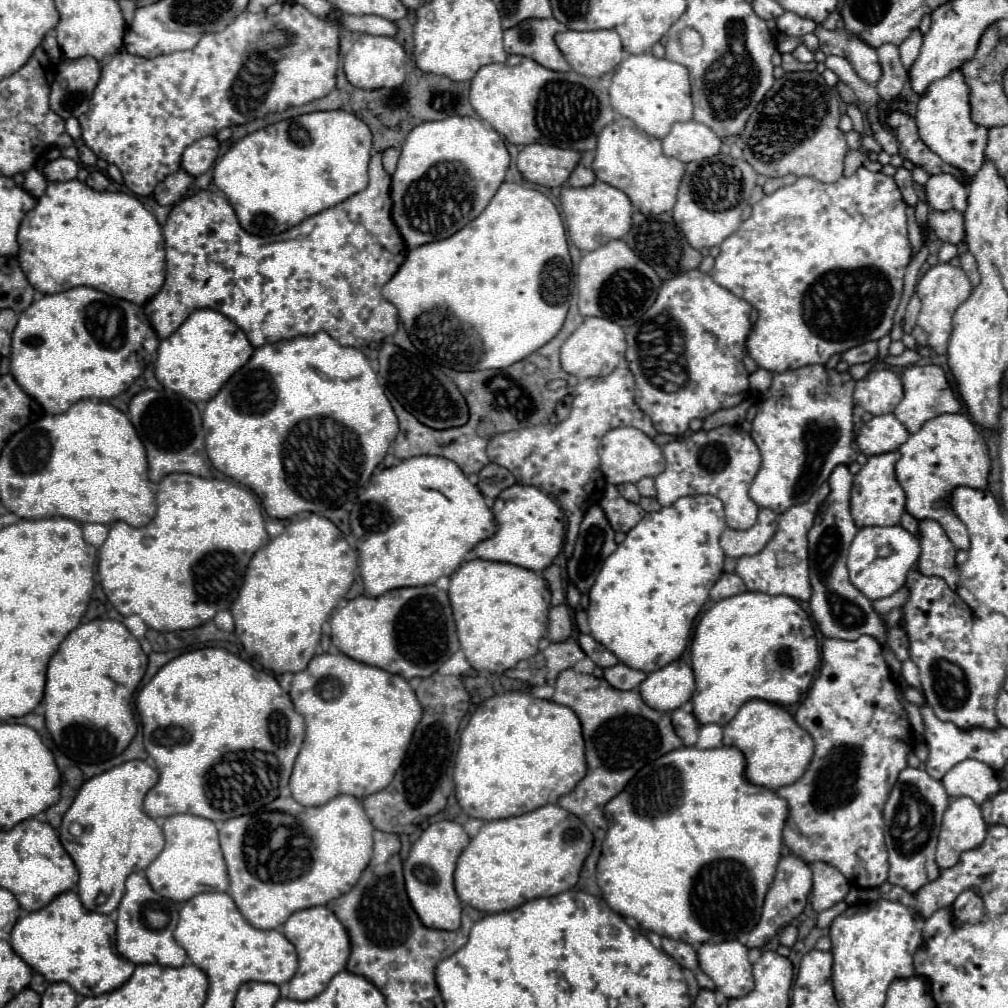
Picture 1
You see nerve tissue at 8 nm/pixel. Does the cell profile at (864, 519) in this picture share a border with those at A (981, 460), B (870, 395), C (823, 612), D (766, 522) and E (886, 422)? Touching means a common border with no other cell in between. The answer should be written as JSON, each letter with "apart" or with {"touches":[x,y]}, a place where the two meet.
{"A":{"touches":[898,481]},"B":"apart","C":{"touches":[849,504]},"D":"apart","E":{"touches":[881,453]}}

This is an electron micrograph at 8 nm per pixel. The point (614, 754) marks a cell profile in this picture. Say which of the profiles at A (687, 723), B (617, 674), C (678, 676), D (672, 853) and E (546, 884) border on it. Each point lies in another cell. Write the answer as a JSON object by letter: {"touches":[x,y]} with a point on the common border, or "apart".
{"A":{"touches":[673,729]},"B":{"touches":[616,687]},"C":{"touches":[649,705]},"D":{"touches":[607,818]},"E":{"touches":[589,831]}}

